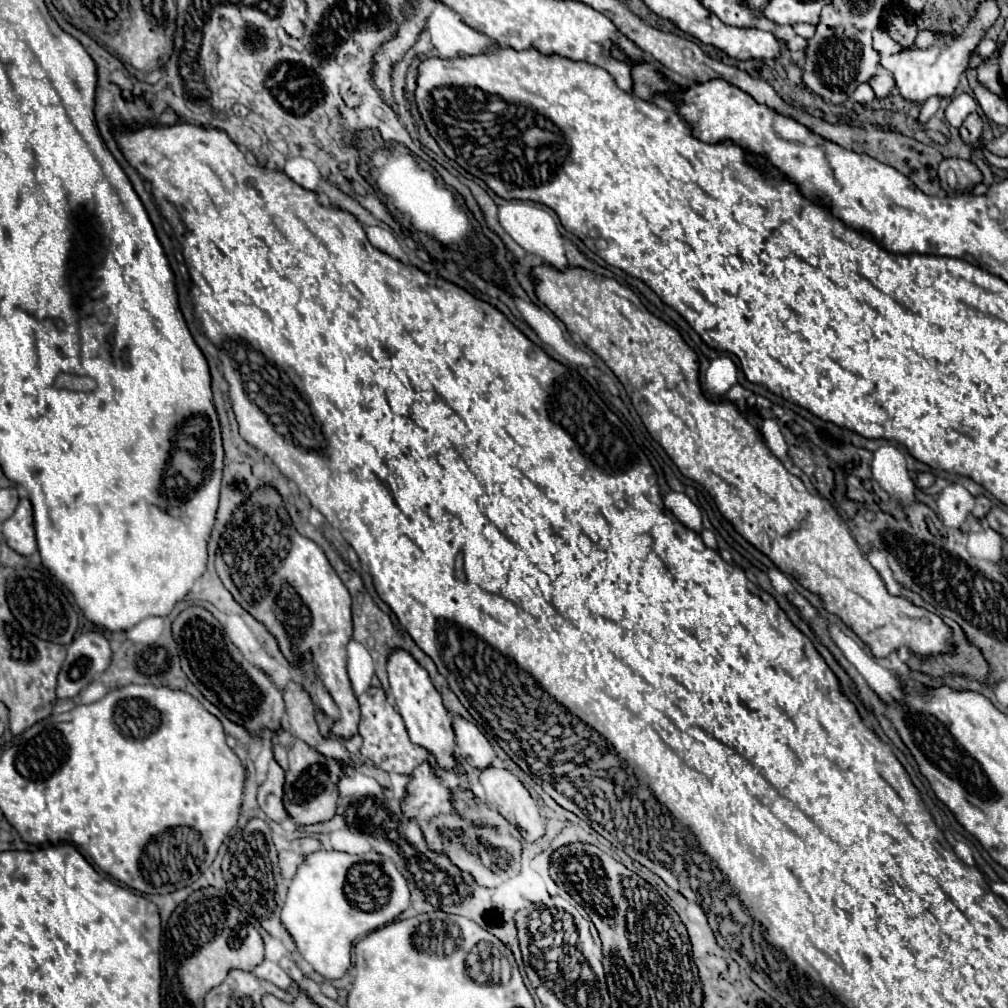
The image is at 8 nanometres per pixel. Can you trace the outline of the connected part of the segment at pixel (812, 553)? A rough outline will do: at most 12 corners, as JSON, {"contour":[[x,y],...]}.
{"contour":[[538,266],[722,516],[874,658],[954,652],[630,288]]}

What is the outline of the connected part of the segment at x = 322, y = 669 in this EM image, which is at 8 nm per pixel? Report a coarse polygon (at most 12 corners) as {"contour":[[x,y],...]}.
{"contour":[[274,486],[234,512],[214,564],[292,664],[312,652],[356,734],[350,592]]}

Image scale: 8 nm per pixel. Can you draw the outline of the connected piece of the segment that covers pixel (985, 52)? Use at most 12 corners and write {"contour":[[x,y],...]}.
{"contour":[[982,38],[972,56],[990,56],[996,50],[996,42]]}

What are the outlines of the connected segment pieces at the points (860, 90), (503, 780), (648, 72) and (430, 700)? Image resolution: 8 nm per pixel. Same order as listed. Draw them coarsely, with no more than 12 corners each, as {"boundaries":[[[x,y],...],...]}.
{"boundaries":[[[868,84],[858,86],[854,100],[868,104],[874,100],[874,92]],[[486,766],[489,806],[524,840],[544,834],[538,804],[512,772]],[[650,62],[632,70],[634,92],[650,100],[670,90],[658,68]],[[404,648],[388,654],[390,694],[410,740],[462,772],[448,710]]]}

